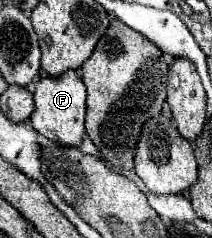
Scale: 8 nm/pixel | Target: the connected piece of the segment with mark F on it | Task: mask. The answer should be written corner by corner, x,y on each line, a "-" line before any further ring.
66,71
64,77
38,77
34,83
36,109
30,117
34,129
46,139
60,145
78,145
84,137
84,115
86,115
86,87
76,71

